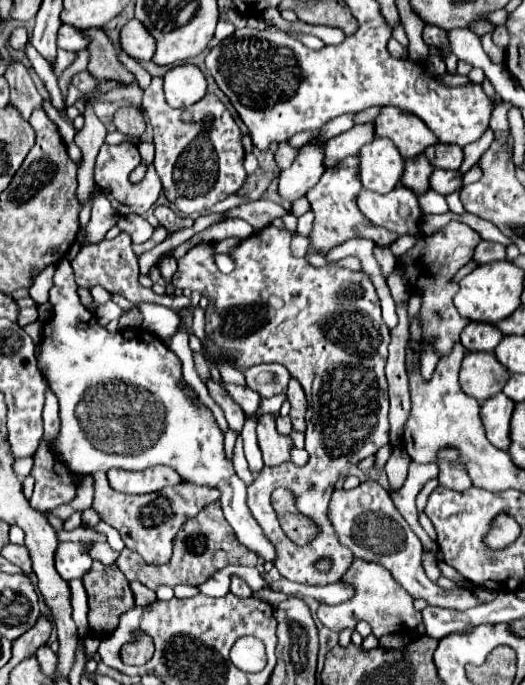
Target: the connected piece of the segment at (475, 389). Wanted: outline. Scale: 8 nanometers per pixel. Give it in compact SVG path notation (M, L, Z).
M467 352L459 372L461 390L483 402L503 390L503 384L509 380L509 372L499 364L499 360L489 352Z

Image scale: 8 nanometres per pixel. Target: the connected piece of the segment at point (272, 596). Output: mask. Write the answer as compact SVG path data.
M263 589L263 592L255 591L253 592L252 596L256 599L263 599L264 602L270 602L270 604L272 605L287 600L291 597L290 595L286 595L280 592L275 592L270 589Z

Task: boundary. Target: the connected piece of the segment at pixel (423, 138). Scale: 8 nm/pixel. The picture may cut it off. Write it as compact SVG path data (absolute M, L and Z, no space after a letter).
M381 108L375 118L375 134L391 138L403 158L413 158L425 152L431 144L437 144L437 136L417 116L399 108Z

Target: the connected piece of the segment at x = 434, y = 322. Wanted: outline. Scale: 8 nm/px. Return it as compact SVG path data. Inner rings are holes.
M449 222L445 228L435 232L433 236L421 236L417 244L403 256L399 262L405 268L405 276L411 282L415 292L423 294L423 306L421 306L421 320L423 320L423 340L435 344L439 356L445 356L451 352L453 344L459 340L461 330L469 324L467 318L459 316L457 308L453 306L453 296L457 292L457 284L451 282L455 272L465 266L475 246L481 242L479 234L471 230L463 222ZM407 262L413 262L413 266L407 266Z

